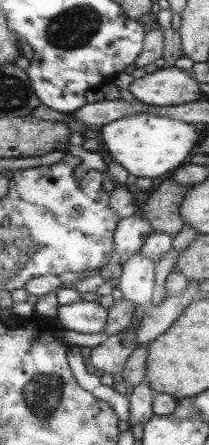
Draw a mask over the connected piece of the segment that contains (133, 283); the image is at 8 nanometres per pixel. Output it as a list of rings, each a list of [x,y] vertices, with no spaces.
[[[142,253],[134,255],[122,265],[118,289],[123,298],[130,300],[136,308],[152,303],[156,290],[156,265],[158,263]]]

